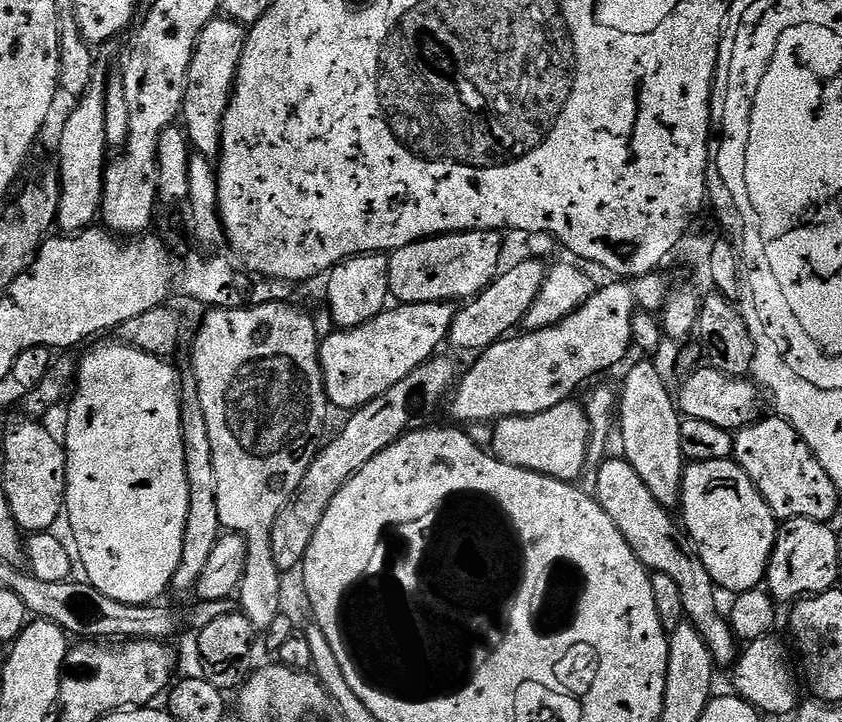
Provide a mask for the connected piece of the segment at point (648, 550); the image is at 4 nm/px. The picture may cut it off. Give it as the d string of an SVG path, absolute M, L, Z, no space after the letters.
M605 459L604 463L595 469L594 476L594 499L600 503L602 510L606 510L606 514L610 514L610 522L618 526L618 534L626 538L630 550L634 550L634 554L643 562L649 573L670 574L670 579L678 585L678 591L682 594L682 606L687 623L694 625L698 634L702 634L713 661L720 666L735 665L738 659L738 641L731 626L728 625L722 608L720 612L719 606L716 605L717 586L710 578L710 574L706 574L702 558L696 553L692 541L678 523L677 517L669 509L663 508L658 498L654 498L654 494L650 494L646 482L638 478L638 473L634 471L634 466L630 466L628 460Z

